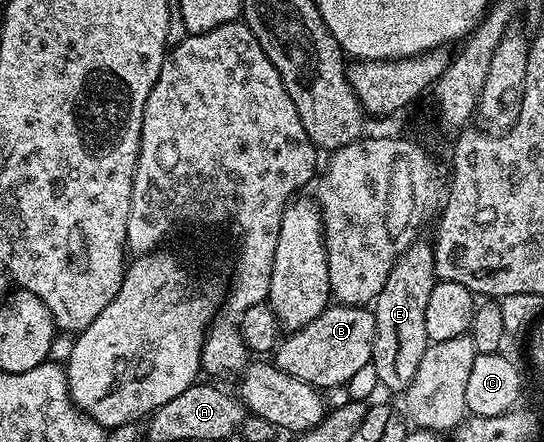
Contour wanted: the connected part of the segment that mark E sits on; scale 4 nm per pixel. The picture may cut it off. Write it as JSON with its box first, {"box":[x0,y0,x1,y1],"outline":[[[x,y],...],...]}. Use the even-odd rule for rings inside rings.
{"box":[370,237,435,392],"outline":[[[423,237],[416,238],[407,252],[393,265],[381,293],[373,301],[376,317],[376,340],[370,364],[376,367],[380,384],[391,391],[406,392],[413,381],[413,373],[425,357],[429,345],[425,333],[425,309],[429,306],[429,293],[433,293],[435,277],[435,248]]]}

